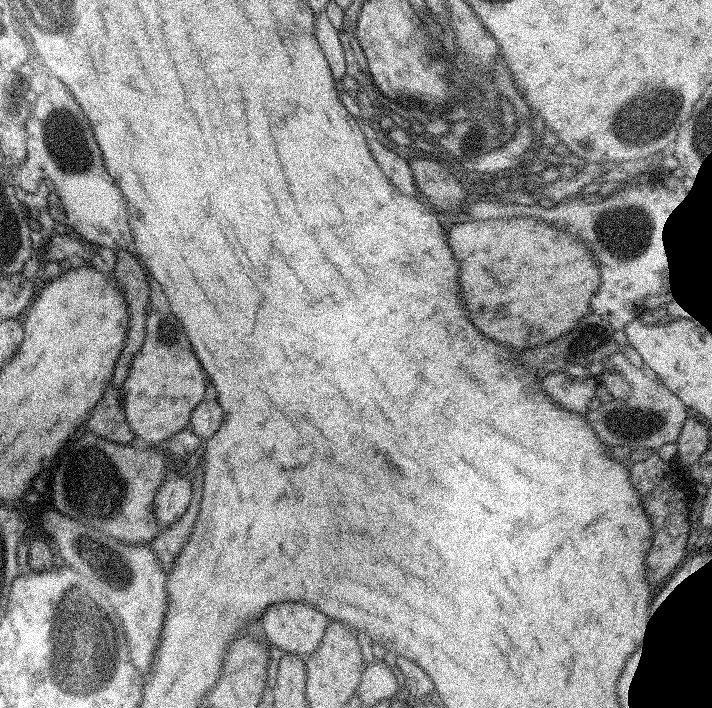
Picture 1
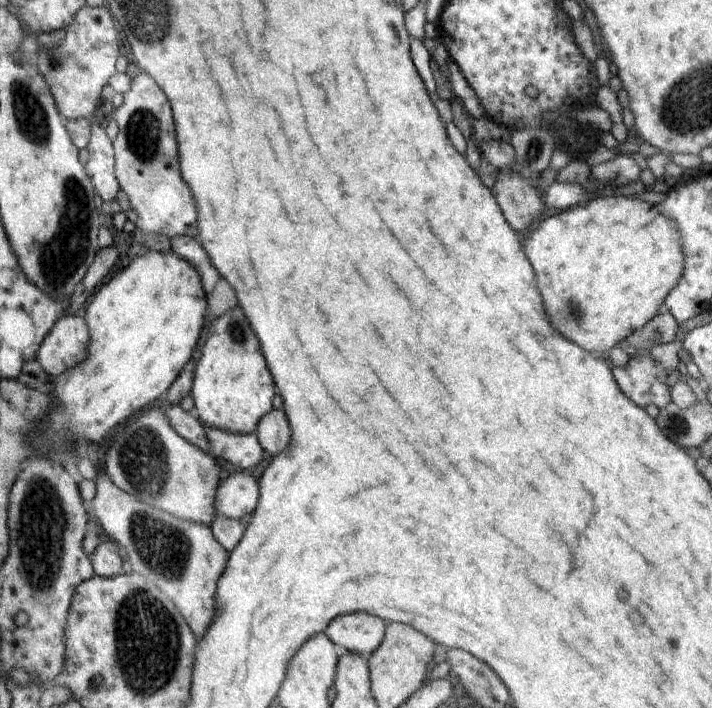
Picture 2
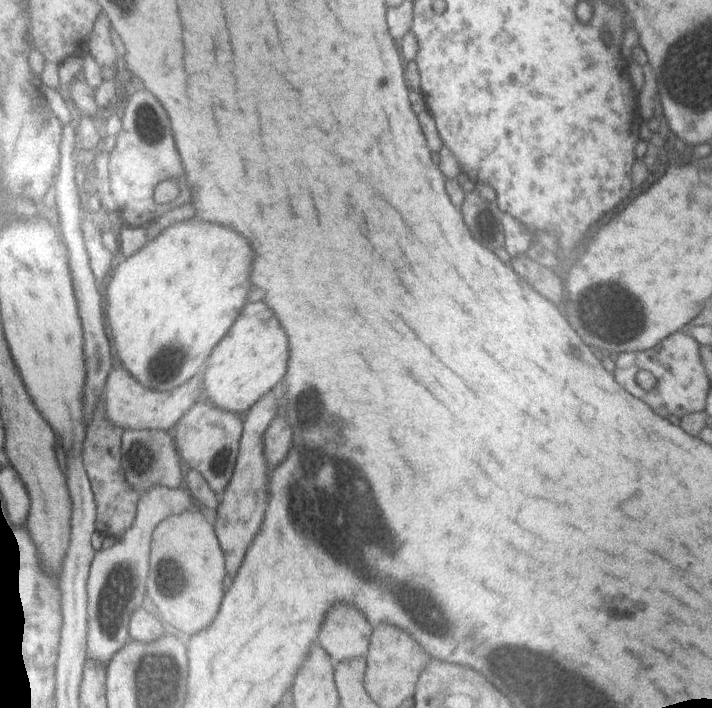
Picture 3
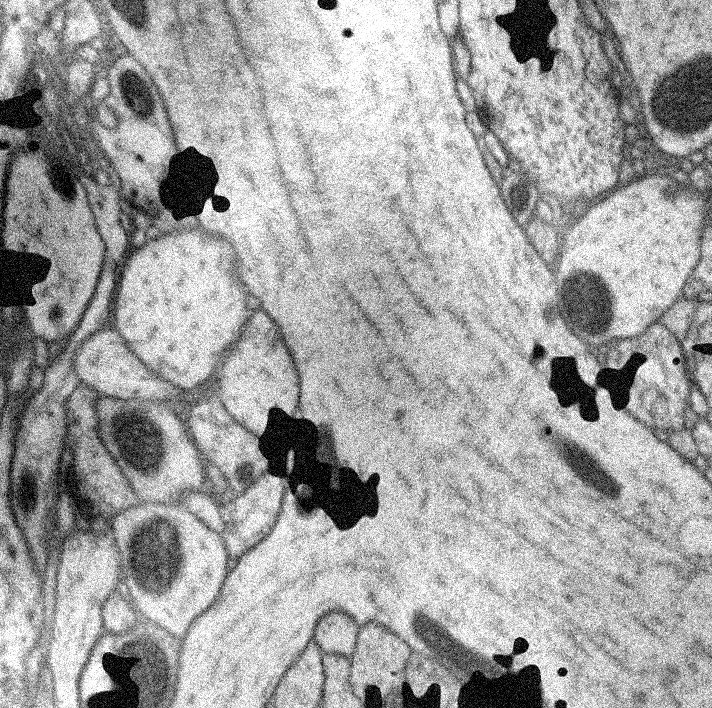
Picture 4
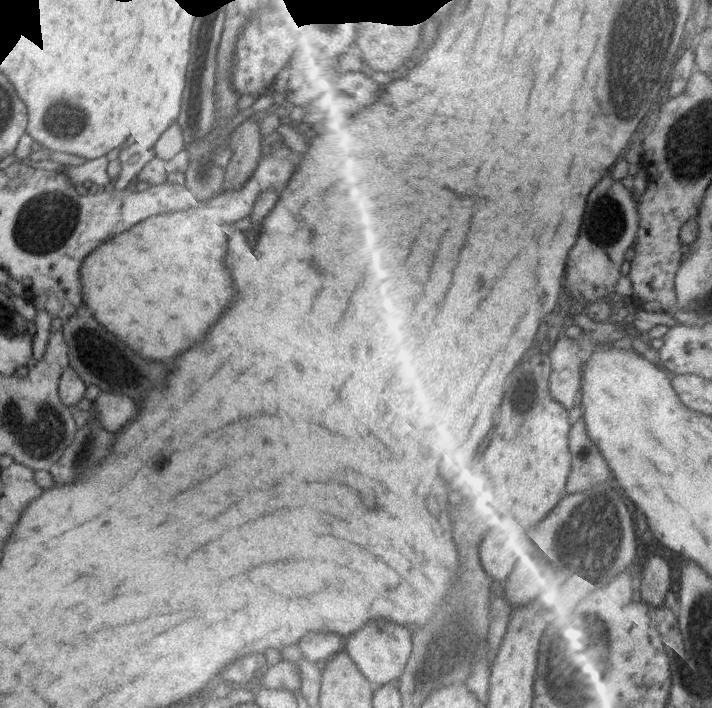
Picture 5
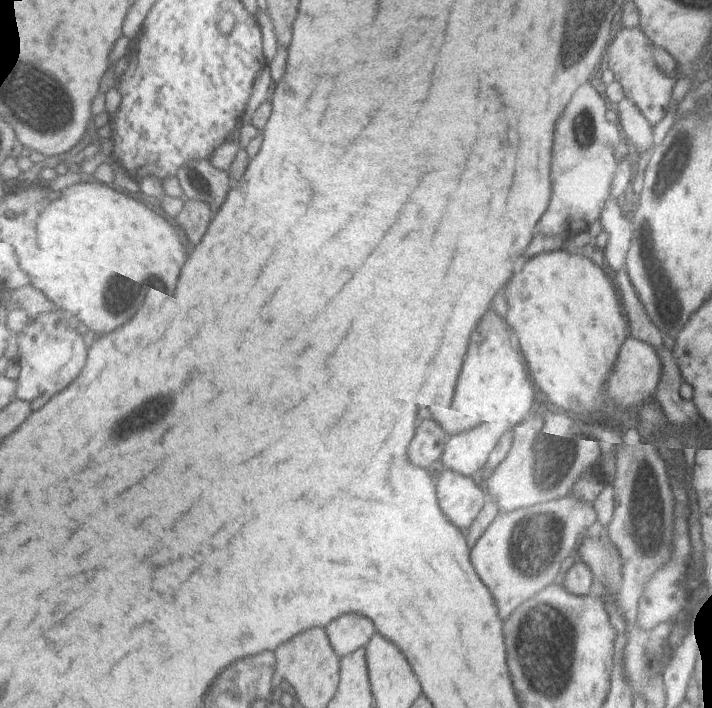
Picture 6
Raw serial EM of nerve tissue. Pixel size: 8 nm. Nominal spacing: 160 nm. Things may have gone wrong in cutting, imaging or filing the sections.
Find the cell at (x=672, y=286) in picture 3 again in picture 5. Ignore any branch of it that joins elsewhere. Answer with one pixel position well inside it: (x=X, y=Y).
(x=157, y=283)

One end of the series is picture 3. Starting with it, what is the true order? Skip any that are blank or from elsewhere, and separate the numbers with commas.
3, 4, 6, 2, 1, 5

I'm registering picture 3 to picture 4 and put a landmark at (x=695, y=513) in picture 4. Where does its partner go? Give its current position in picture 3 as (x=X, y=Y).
(x=709, y=485)

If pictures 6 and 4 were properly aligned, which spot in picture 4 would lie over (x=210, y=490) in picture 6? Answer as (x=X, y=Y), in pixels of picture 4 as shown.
(x=465, y=473)

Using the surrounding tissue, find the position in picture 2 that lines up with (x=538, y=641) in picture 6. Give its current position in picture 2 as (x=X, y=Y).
(x=151, y=642)

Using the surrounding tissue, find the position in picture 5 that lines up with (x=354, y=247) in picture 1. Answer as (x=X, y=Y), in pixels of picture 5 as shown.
(x=334, y=255)

